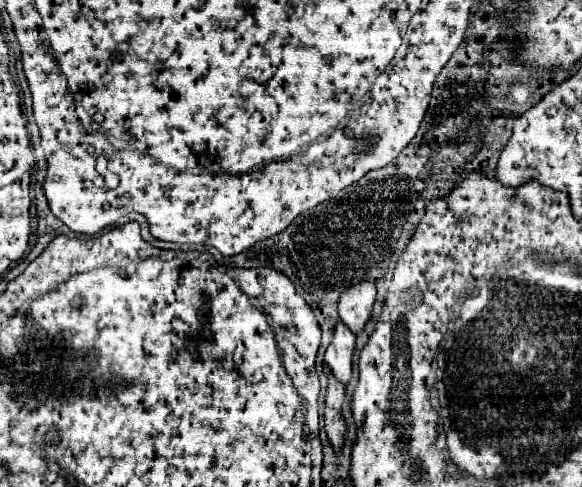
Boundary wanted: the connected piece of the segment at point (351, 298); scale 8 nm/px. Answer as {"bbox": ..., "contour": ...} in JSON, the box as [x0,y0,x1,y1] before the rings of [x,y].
{"bbox":[339,282,375,336],"contour":[[[359,282],[341,294],[339,318],[357,336],[369,324],[371,314],[373,314],[373,306],[375,306],[373,282]]]}

